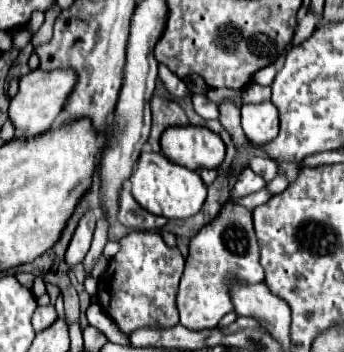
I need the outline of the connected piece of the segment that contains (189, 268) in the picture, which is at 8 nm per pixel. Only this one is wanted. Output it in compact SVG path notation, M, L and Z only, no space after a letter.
M223 204L219 216L203 226L189 242L189 256L177 294L177 308L185 328L215 328L227 312L234 310L229 294L231 276L239 276L239 280L245 282L261 282L265 272L259 264L259 246L253 232L251 212L237 204Z

